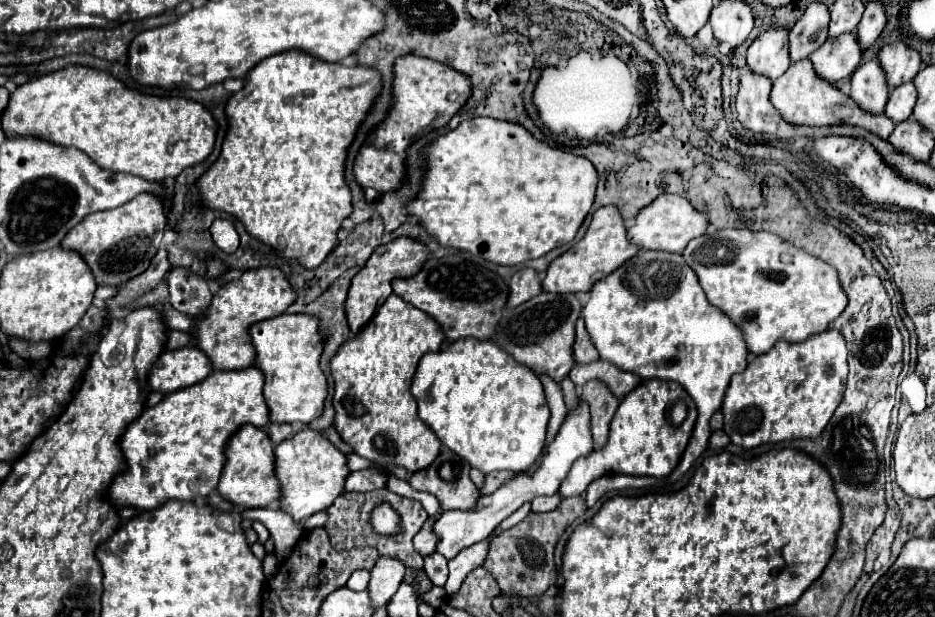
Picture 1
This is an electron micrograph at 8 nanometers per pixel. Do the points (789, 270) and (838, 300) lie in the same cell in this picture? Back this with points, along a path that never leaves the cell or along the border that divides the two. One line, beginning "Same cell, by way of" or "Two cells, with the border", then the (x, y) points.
Same cell, by way of (805, 271), (826, 300)

